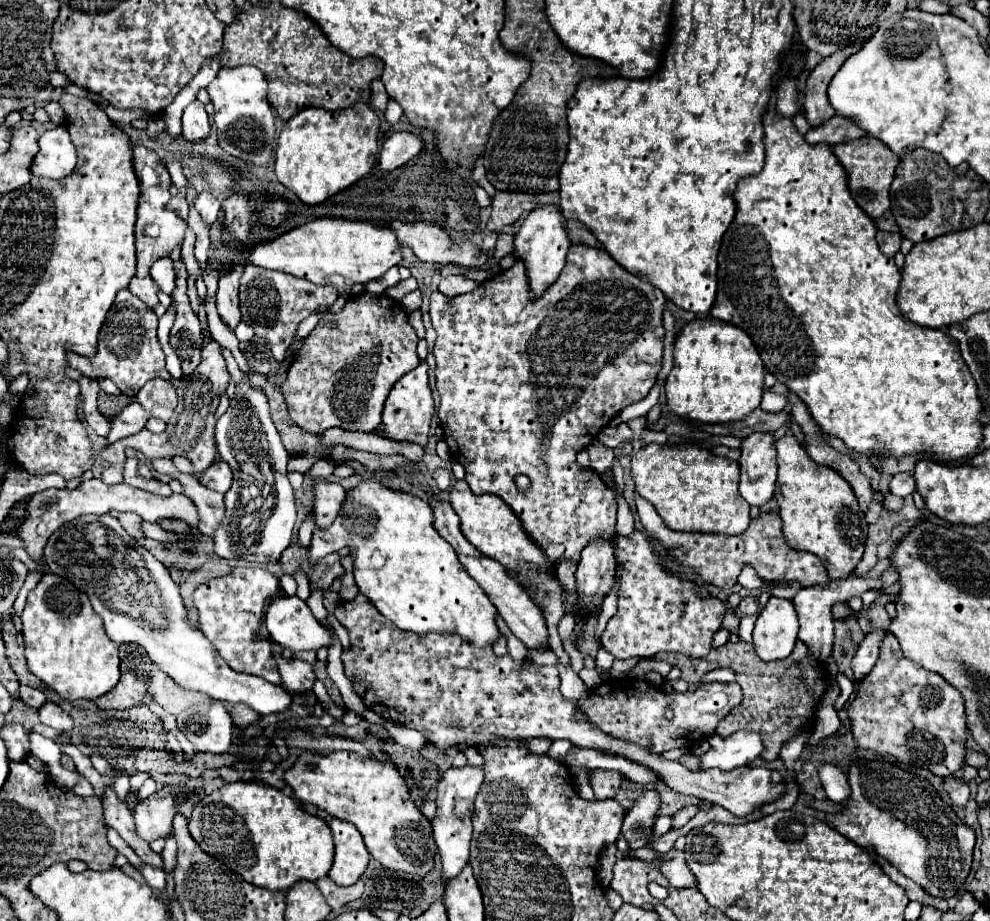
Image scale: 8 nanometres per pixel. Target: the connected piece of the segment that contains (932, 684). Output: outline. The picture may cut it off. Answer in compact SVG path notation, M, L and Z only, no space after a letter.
M886 633L880 643L880 659L870 675L860 683L858 697L848 709L852 733L860 749L872 749L876 753L888 753L904 767L924 767L940 777L952 777L964 767L966 751L966 715L962 695L944 681L938 673L930 673L918 663L906 659L900 653L900 645L892 633Z

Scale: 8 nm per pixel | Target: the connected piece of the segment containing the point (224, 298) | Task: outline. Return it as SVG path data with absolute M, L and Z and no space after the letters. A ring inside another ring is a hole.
M242 265L232 267L230 271L226 271L220 281L218 281L218 295L216 295L216 303L218 303L218 315L220 319L228 325L230 331L236 329L236 325L240 323L240 307L238 307L238 281L240 281L240 273L244 271Z

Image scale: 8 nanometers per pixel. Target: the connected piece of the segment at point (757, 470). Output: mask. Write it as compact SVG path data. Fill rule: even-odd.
M752 433L740 445L740 495L756 507L774 497L776 447L774 433Z

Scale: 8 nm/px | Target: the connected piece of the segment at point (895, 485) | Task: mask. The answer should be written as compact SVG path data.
M898 473L890 481L890 493L898 497L908 497L916 491L916 481L912 473Z

